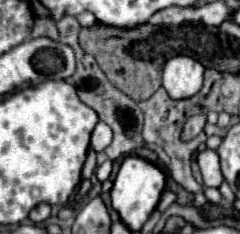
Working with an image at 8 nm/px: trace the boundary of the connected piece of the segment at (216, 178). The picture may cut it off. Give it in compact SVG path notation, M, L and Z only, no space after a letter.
M209 148L205 152L199 152L197 164L203 174L203 186L219 188L221 186L221 164L219 164L217 152L209 150Z

